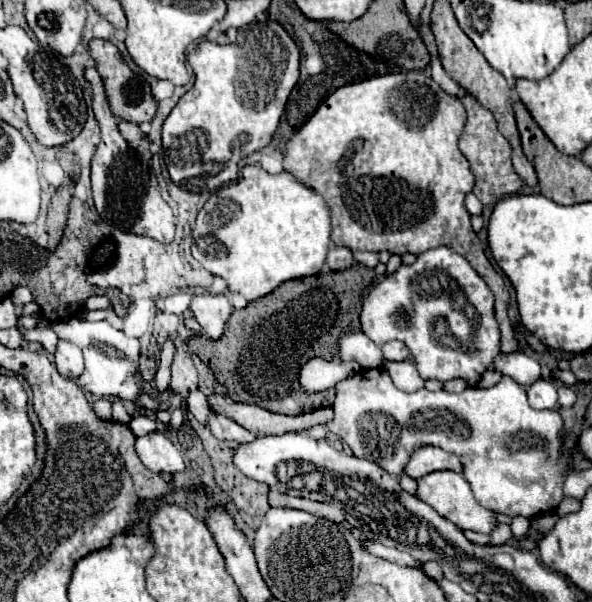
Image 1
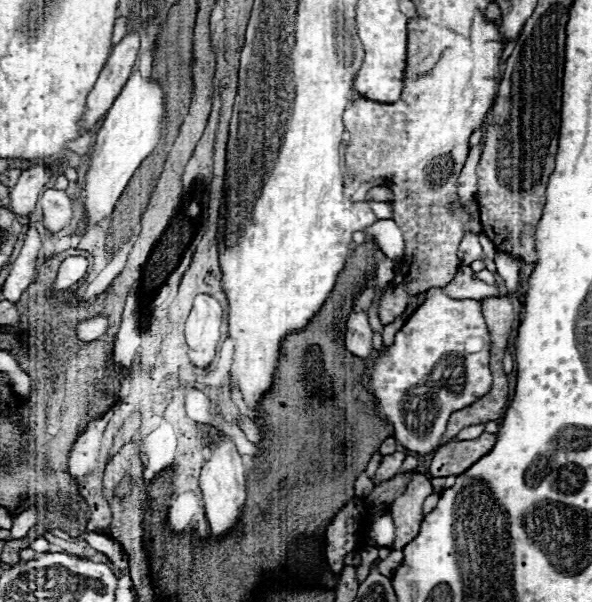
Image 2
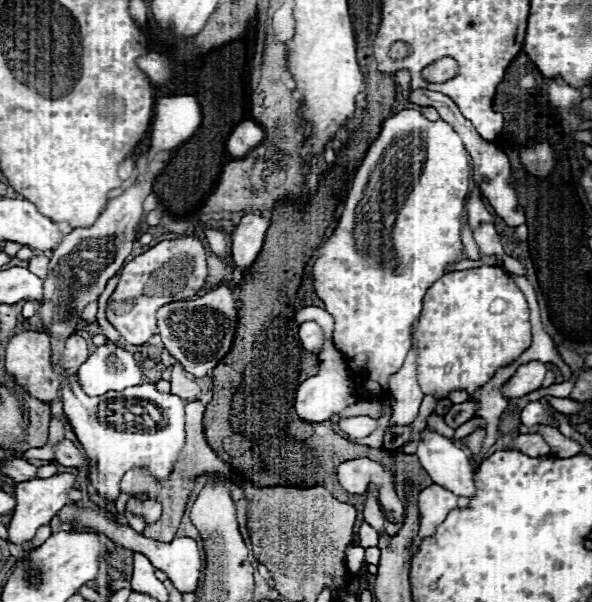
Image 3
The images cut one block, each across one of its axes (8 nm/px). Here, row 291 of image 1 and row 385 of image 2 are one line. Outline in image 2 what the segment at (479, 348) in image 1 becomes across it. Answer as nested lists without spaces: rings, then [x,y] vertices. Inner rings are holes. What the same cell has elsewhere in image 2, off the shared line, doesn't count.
[[[430,288],[424,304],[416,308],[414,314],[404,322],[402,330],[398,330],[394,344],[384,348],[374,362],[370,386],[376,400],[376,414],[394,426],[394,438],[406,450],[426,456],[442,444],[450,412],[466,408],[466,404],[472,404],[478,400],[478,396],[484,396],[490,390],[488,358],[490,336],[478,300],[452,300],[442,292],[442,288]]]

